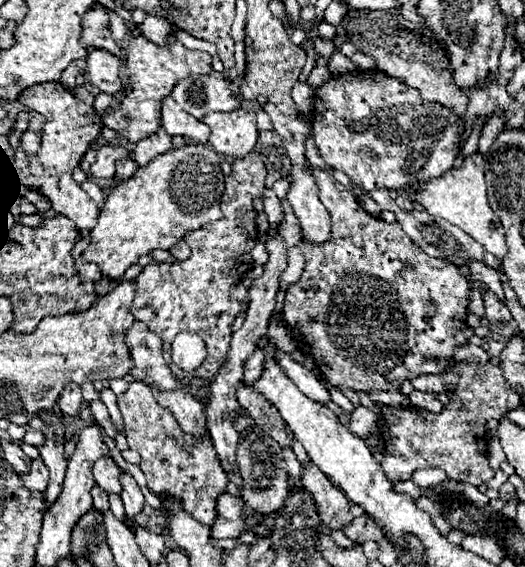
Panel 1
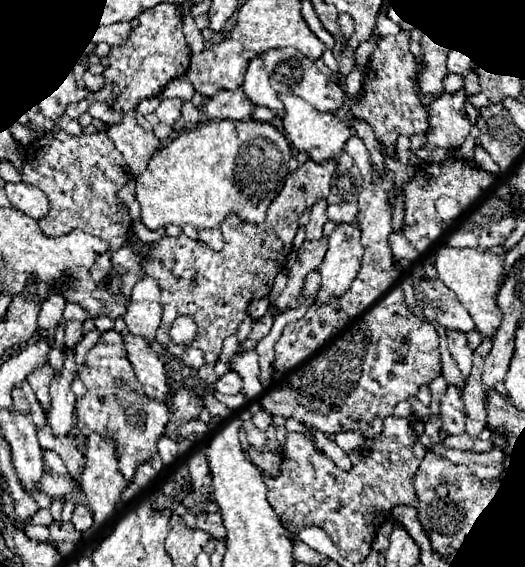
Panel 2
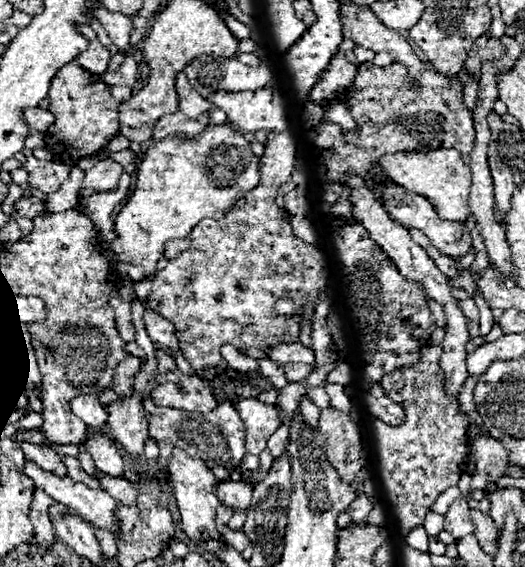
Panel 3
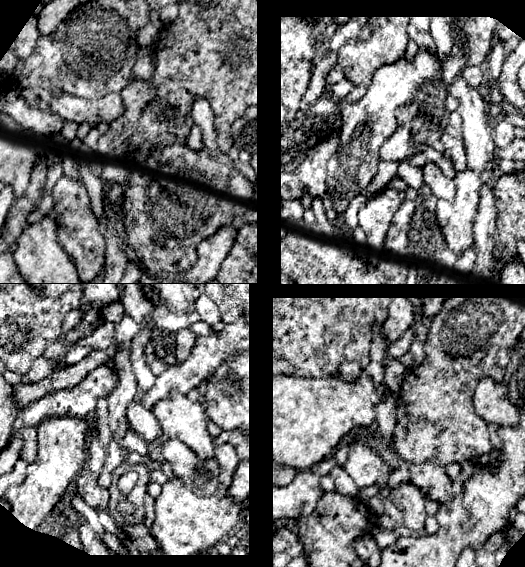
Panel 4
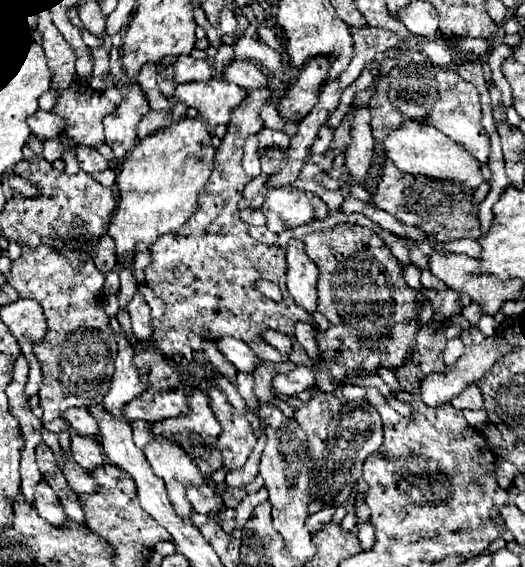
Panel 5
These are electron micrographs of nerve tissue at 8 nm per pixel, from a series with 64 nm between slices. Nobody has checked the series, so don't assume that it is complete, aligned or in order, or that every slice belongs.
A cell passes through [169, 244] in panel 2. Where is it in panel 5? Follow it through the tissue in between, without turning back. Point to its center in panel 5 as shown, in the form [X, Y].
[205, 274]

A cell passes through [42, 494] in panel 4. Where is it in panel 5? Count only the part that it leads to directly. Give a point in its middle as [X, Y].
[313, 29]

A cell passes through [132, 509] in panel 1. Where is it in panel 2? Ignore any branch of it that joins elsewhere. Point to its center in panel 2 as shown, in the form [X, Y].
[60, 417]

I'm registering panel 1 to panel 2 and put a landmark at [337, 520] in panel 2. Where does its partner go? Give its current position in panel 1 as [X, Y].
[450, 459]

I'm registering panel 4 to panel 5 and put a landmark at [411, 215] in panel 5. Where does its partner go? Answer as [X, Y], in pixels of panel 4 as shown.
[96, 236]

